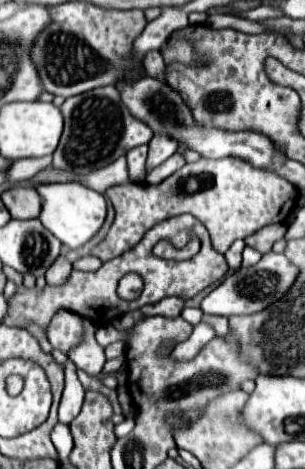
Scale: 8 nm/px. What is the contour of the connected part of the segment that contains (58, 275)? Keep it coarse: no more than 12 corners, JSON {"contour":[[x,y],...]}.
{"contour":[[65,254],[47,268],[49,284],[63,284],[71,272]]}

